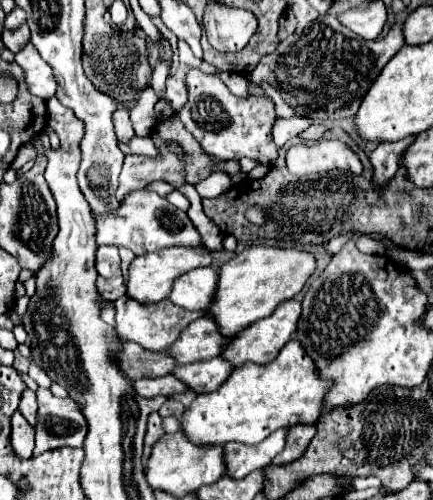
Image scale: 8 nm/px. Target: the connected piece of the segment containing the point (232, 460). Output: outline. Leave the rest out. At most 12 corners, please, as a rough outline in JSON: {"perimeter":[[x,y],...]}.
{"perimeter":[[288,429],[260,445],[224,445],[226,471],[244,479],[270,465],[284,449]]}

